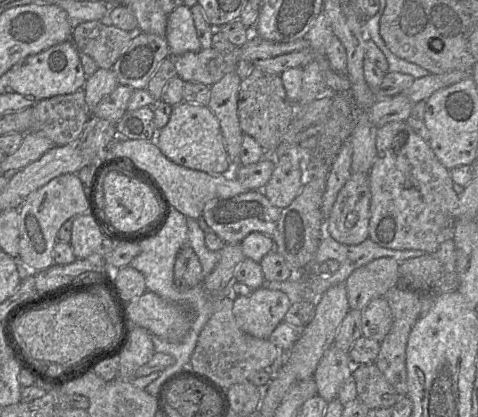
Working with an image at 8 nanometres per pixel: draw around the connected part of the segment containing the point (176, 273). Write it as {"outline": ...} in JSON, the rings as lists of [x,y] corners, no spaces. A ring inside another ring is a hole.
{"outline":[[[189,244],[179,250],[173,270],[173,282],[177,289],[190,289],[203,283],[204,273],[200,261]]]}

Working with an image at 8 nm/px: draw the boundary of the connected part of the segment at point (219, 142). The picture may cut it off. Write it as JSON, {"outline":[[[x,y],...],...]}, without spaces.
{"outline":[[[183,101],[173,106],[168,123],[157,133],[155,144],[169,160],[189,169],[209,174],[231,174],[233,169],[219,121],[205,105]]]}

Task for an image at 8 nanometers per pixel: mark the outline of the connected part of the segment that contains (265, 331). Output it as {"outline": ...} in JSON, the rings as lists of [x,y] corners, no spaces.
{"outline":[[[261,286],[247,296],[234,296],[233,314],[238,327],[245,333],[269,339],[284,320],[292,302],[280,290]]]}

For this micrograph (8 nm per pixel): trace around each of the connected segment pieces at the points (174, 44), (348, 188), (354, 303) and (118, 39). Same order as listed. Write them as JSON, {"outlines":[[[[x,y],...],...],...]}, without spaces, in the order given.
{"outlines":[[[[181,5],[168,15],[165,37],[169,47],[169,57],[179,56],[186,52],[198,52],[202,49],[191,8]]],[[[352,173],[339,191],[326,221],[326,233],[345,245],[358,245],[369,237],[369,173]]],[[[381,257],[354,270],[345,281],[350,309],[362,310],[372,299],[399,286],[400,262]]],[[[100,21],[74,23],[71,40],[77,49],[91,57],[98,68],[111,69],[129,46],[134,33]]]]}

